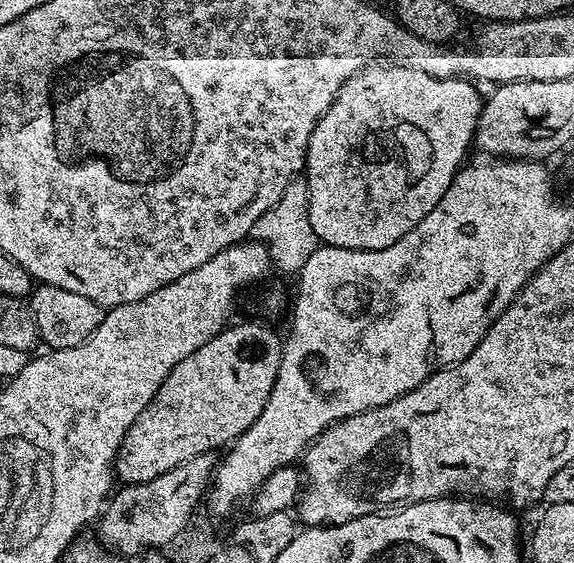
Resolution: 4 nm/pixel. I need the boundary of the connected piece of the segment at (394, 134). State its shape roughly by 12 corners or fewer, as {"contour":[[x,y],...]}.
{"contour":[[371,64],[308,140],[319,243],[396,244],[472,150],[473,81]]}

